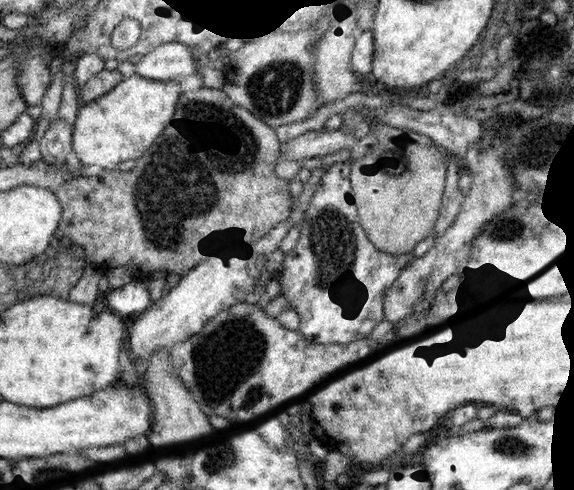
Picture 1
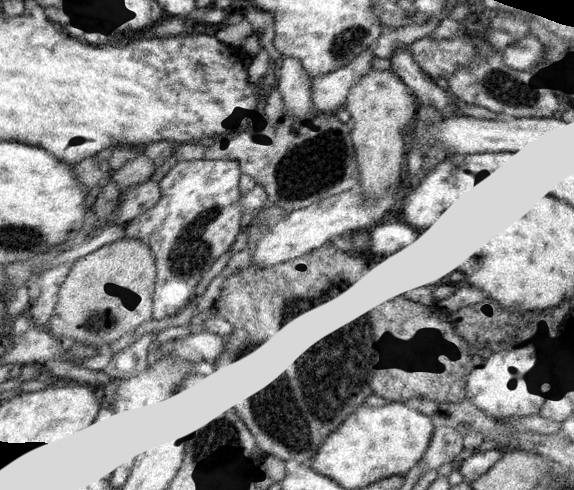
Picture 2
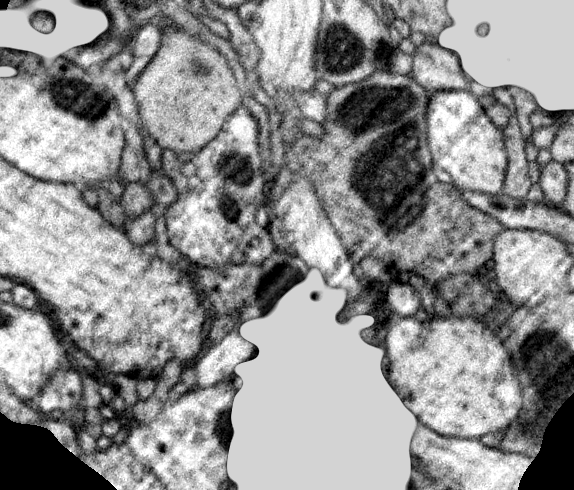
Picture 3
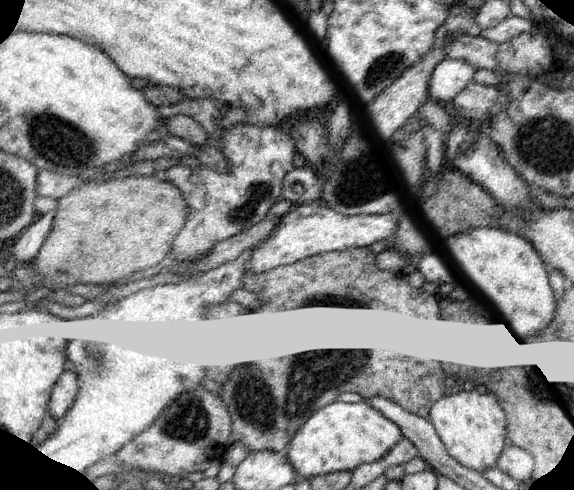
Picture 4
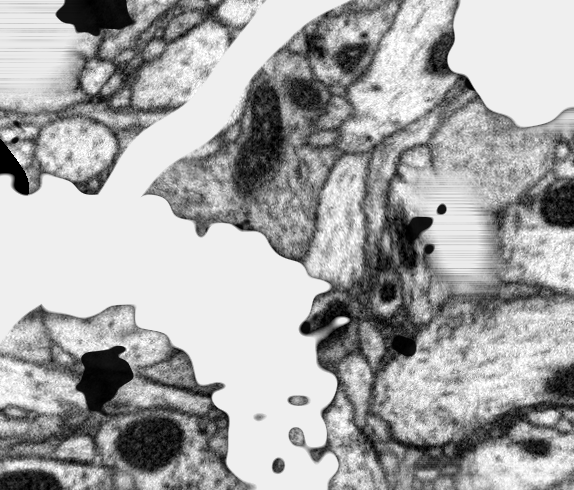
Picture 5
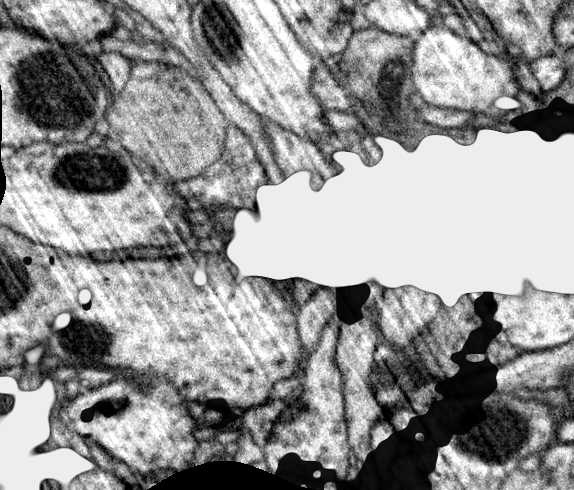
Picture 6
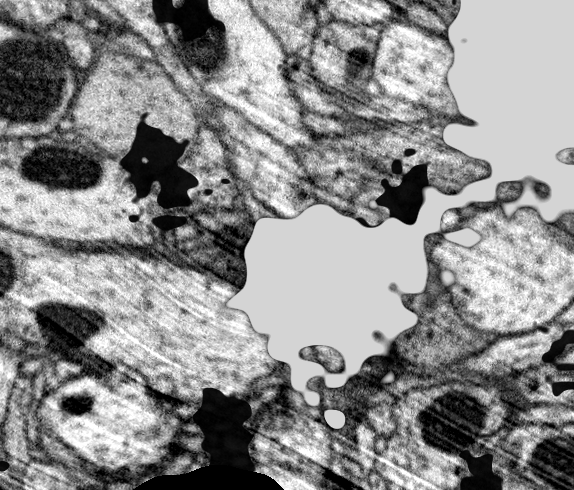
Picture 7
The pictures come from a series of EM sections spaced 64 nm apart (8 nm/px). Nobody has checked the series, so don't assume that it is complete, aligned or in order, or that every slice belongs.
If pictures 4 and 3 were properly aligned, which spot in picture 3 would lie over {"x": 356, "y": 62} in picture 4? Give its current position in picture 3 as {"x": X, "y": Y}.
{"x": 207, "y": 412}

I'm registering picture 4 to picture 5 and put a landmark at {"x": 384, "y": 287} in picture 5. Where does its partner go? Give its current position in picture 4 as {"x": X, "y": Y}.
{"x": 298, "y": 191}

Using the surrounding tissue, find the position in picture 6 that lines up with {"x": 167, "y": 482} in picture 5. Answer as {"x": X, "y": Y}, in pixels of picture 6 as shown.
{"x": 475, "y": 471}

